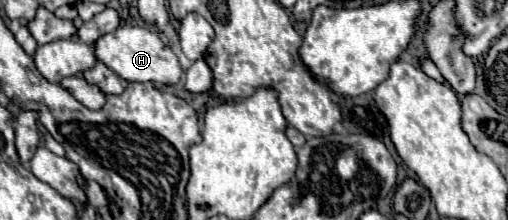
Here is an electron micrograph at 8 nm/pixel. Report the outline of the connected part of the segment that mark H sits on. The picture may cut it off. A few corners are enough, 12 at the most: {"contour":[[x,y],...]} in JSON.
{"contour":[[119,26],[95,56],[129,82],[177,84],[175,52],[149,28]]}

